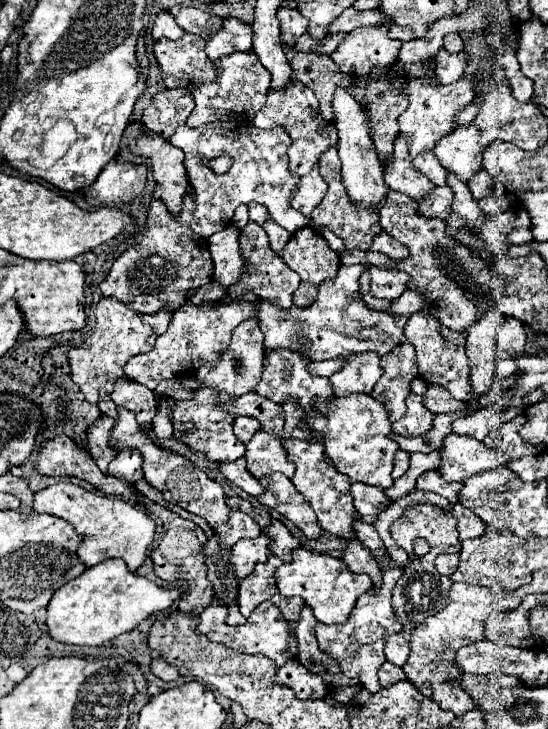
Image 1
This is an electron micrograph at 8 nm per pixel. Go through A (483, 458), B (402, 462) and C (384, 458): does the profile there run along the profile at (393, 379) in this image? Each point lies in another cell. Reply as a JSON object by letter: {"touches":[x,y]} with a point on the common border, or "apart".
{"A":"apart","B":"apart","C":{"touches":[383,407]}}

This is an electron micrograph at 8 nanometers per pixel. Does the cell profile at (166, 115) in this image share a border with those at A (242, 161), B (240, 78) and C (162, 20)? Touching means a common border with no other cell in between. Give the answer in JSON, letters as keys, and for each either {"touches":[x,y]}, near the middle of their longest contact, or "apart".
{"A":{"touches":[176,129]},"B":{"touches":[193,108]},"C":"apart"}

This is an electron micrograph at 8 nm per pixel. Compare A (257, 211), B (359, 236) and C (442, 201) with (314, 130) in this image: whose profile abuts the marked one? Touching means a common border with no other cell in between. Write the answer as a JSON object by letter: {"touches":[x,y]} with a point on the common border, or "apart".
{"A":"apart","B":{"touches":[325,151]},"C":"apart"}

